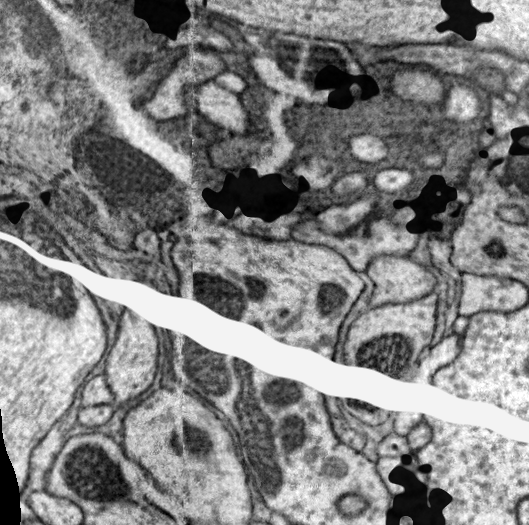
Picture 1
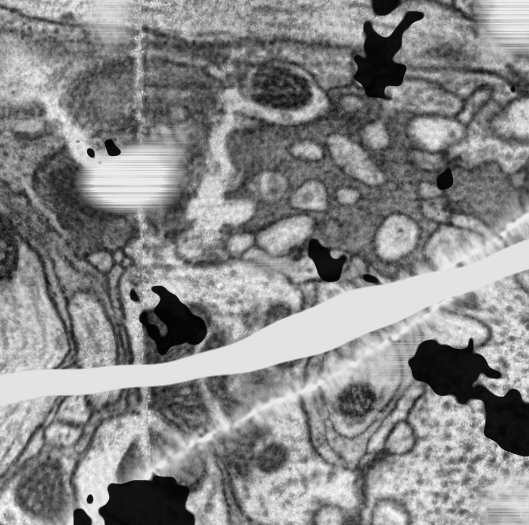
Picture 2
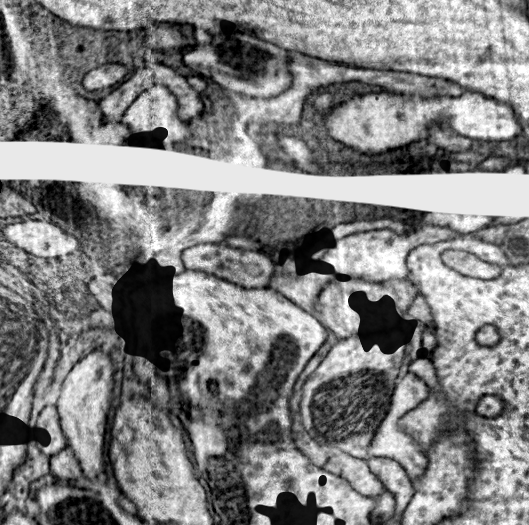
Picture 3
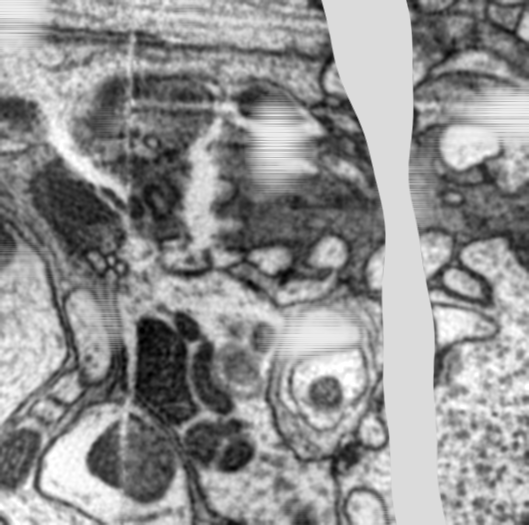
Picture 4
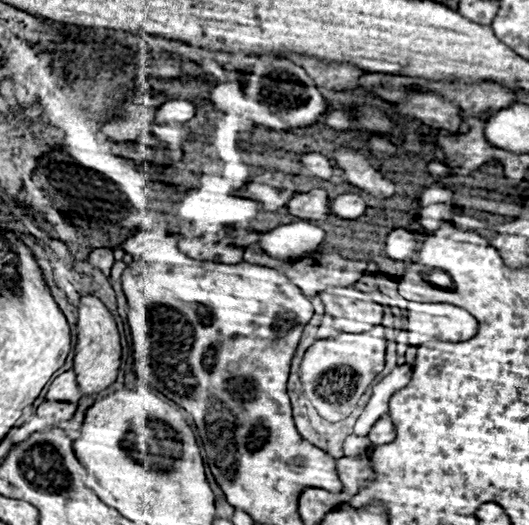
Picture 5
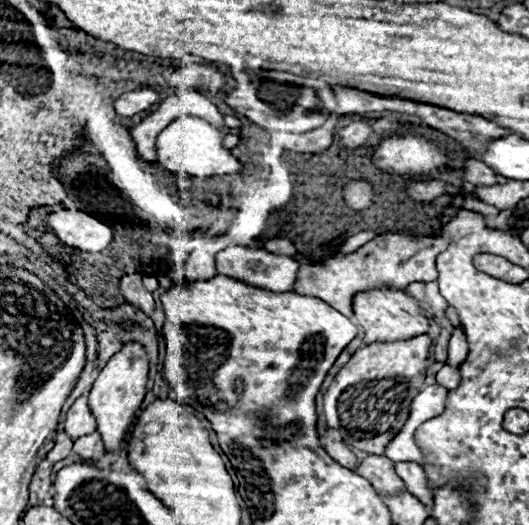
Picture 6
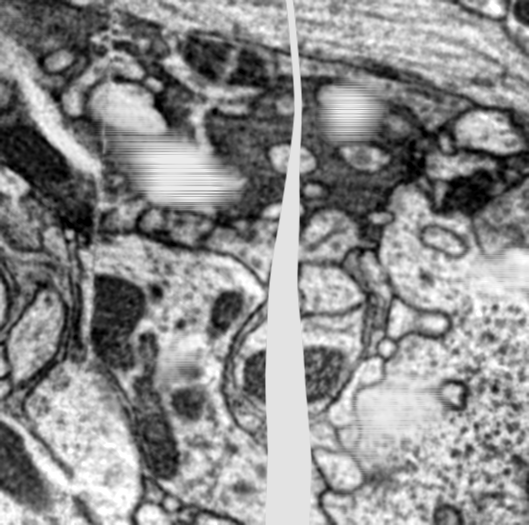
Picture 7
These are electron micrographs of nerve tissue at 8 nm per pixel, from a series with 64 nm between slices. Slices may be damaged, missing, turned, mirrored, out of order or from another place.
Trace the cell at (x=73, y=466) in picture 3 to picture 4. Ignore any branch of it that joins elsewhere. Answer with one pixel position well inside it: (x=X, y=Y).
(x=51, y=412)

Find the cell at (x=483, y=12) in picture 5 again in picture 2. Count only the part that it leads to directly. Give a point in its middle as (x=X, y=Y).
(x=477, y=7)

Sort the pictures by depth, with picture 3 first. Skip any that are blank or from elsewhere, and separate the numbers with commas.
3, 6, 7, 1, 5, 2, 4

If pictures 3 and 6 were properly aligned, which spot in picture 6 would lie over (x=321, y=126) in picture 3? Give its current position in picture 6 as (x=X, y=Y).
(x=352, y=153)

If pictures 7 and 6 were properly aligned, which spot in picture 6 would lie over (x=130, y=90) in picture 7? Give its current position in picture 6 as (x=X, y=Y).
(x=205, y=132)

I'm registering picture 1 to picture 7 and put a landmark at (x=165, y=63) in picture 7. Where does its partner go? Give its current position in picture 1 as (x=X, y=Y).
(x=247, y=59)

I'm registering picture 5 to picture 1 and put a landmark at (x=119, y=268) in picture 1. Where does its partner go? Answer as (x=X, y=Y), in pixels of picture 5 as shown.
(x=73, y=289)

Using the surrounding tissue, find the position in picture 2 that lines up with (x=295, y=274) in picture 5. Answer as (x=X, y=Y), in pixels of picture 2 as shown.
(x=288, y=264)

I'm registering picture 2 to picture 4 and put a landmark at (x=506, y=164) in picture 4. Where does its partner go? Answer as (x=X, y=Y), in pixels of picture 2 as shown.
(x=474, y=153)

